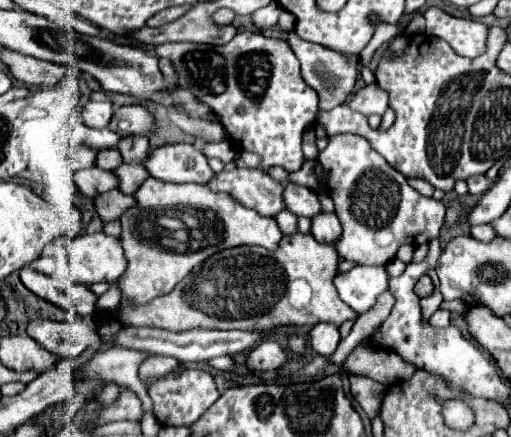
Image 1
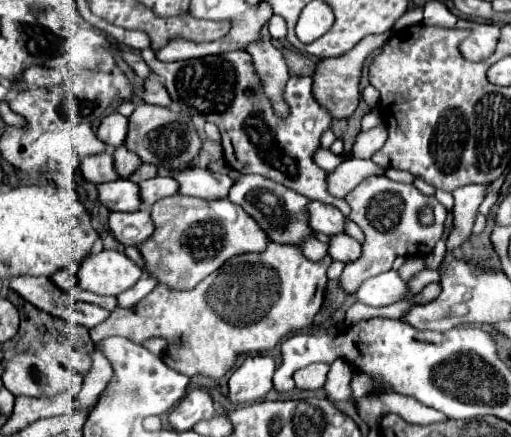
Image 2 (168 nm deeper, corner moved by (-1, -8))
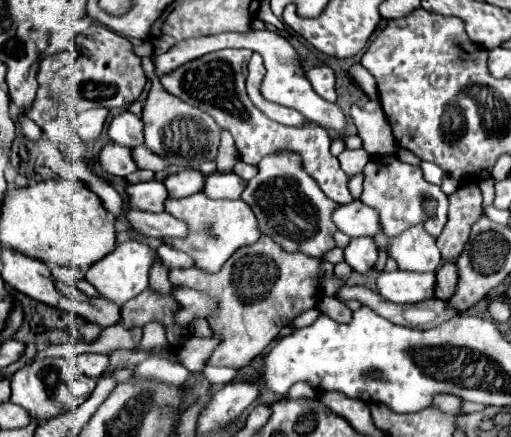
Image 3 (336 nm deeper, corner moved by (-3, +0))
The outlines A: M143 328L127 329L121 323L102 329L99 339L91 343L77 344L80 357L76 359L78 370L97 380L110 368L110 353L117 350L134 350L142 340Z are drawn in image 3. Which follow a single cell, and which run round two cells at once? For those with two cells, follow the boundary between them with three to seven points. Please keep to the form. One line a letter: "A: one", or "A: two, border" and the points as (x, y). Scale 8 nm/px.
A: two, border (80, 354), (95, 352), (108, 356)

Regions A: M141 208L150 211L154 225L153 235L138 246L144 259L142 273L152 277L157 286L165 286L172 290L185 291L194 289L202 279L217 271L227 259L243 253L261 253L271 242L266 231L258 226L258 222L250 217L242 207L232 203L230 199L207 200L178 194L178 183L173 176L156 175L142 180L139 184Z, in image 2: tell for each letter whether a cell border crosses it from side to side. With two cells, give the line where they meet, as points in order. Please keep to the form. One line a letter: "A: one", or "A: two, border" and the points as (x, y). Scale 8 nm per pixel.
A: two, border (177, 194), (160, 198), (150, 210)

